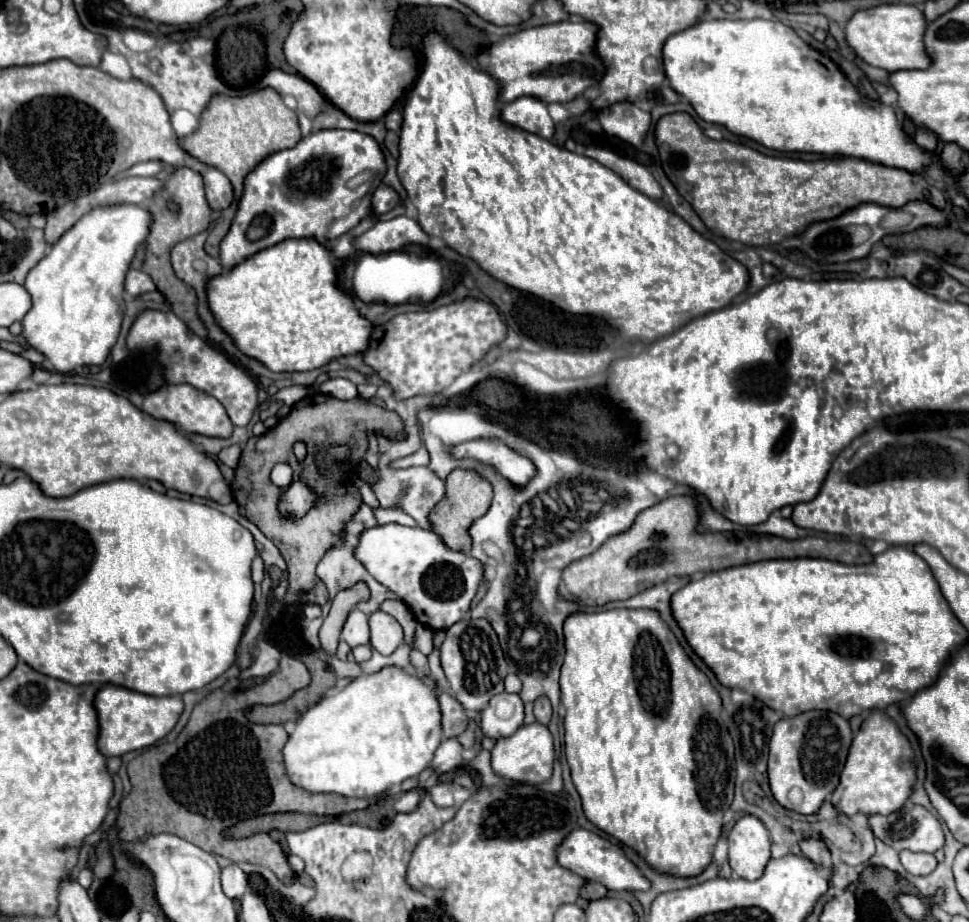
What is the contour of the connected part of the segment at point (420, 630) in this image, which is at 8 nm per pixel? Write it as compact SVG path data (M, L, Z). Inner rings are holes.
M417 624L415 630L415 648L429 654L431 652L431 634L427 632L427 628L423 624Z

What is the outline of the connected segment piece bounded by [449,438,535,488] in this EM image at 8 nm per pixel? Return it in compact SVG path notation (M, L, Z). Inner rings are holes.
M475 438L469 442L459 442L449 448L453 458L473 458L481 464L495 468L505 480L511 480L515 488L523 488L529 484L531 476L535 476L535 464L527 460L527 456L519 456L513 448L507 448L497 438Z

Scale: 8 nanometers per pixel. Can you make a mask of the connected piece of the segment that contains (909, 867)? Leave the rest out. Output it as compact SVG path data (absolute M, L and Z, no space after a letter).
M901 850L899 858L903 868L913 876L927 876L937 868L937 860L933 854L925 854L925 852L917 854L911 850Z

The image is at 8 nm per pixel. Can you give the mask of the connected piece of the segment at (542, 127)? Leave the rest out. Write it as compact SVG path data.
M517 98L509 104L501 106L501 120L519 130L537 134L541 138L553 136L553 120L549 118L547 106L535 98Z

